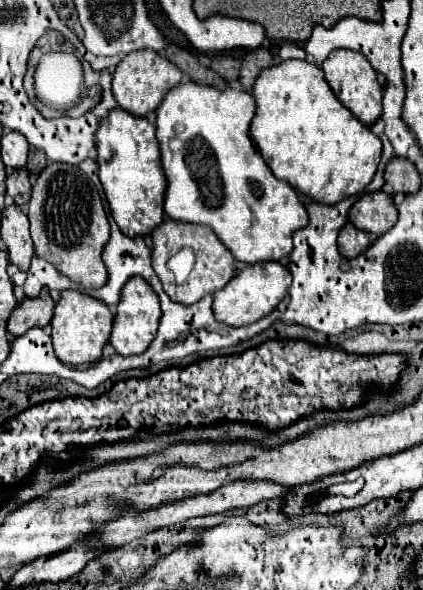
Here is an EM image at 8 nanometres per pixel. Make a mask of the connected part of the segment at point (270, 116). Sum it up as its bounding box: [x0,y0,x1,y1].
[251,60,381,204]

